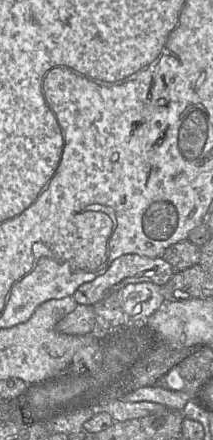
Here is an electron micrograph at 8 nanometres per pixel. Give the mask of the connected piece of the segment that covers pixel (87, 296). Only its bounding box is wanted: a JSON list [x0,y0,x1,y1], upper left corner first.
[72,254,174,305]

